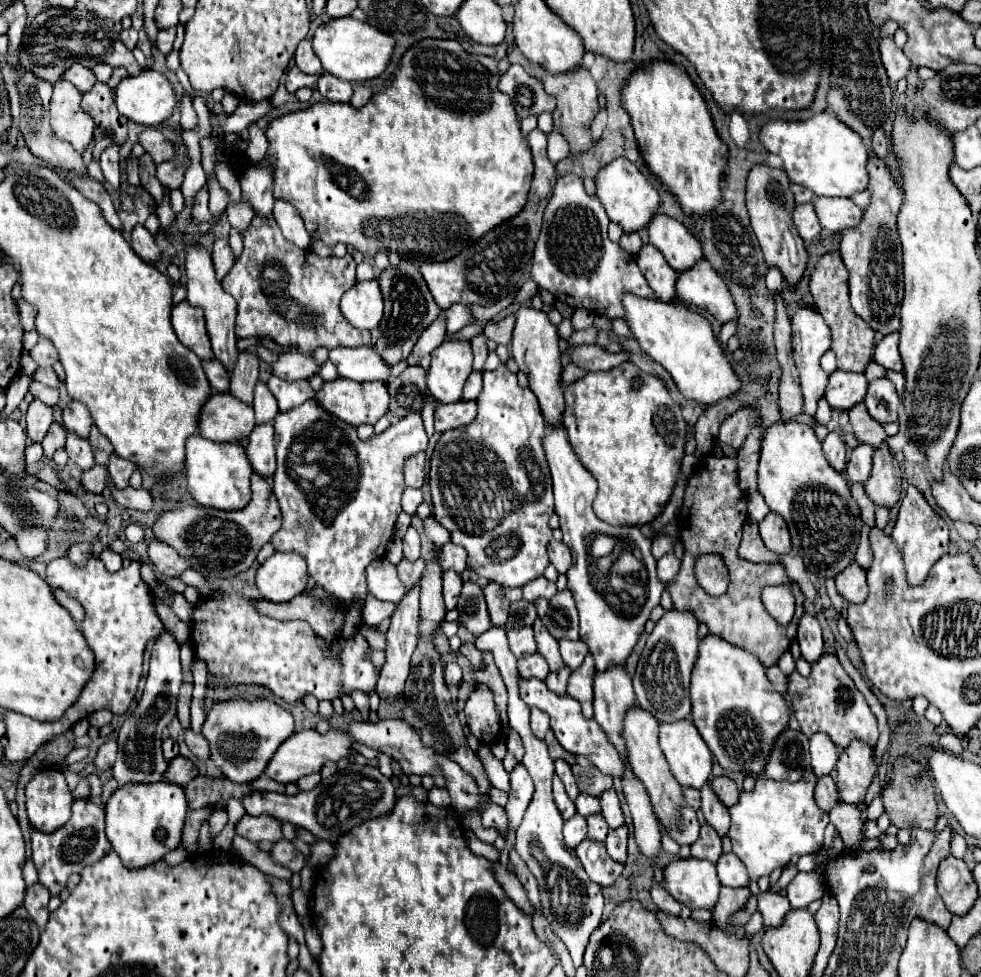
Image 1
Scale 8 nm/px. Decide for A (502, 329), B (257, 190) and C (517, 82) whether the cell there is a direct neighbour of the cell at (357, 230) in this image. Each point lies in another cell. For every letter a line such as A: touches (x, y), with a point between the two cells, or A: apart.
A: apart
B: touches (272, 177)
C: touches (508, 98)

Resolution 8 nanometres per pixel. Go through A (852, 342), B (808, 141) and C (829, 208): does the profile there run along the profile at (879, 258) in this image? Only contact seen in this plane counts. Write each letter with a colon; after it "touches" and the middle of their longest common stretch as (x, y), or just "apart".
A: touches (849, 296)
B: touches (866, 168)
C: touches (853, 226)

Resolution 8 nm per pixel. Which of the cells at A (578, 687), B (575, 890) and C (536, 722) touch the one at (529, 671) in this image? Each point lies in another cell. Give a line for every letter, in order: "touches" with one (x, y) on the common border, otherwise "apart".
A: apart
B: touches (517, 668)
C: apart

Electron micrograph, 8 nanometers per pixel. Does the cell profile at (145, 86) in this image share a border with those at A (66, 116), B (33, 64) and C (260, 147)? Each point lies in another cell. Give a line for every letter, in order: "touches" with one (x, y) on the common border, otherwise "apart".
A: apart
B: touches (138, 73)
C: apart

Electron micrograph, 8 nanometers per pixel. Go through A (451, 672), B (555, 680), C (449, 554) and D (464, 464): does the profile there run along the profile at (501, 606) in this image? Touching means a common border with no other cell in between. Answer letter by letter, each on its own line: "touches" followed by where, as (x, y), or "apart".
A: apart
B: apart
C: apart
D: touches (498, 583)

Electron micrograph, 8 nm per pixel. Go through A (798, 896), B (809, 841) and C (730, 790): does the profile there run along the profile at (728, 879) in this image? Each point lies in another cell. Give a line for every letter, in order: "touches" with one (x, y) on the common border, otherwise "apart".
A: apart
B: touches (743, 864)
C: apart

